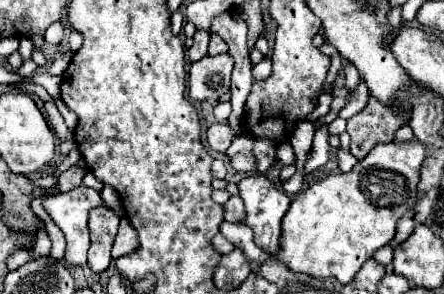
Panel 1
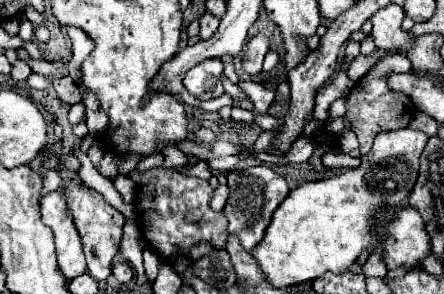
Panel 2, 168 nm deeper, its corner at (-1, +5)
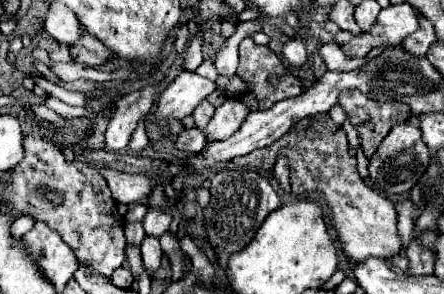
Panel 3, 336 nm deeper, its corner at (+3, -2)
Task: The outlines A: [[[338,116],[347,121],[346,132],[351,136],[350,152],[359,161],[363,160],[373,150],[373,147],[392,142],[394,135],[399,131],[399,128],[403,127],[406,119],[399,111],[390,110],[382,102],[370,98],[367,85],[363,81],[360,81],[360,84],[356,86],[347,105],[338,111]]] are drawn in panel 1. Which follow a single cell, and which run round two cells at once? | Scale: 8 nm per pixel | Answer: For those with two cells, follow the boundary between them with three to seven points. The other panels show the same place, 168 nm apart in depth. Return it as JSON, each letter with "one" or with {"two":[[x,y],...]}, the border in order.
{"A":{"two":[[369,97],[365,105],[346,120]]}}

